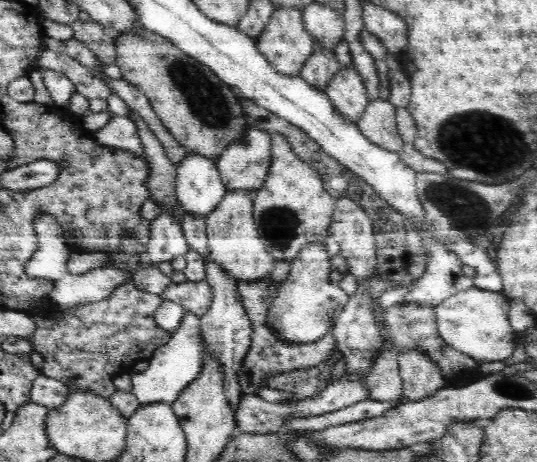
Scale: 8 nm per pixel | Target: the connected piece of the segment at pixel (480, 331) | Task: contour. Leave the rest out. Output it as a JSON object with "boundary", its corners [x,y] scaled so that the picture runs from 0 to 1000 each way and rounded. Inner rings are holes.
{"boundary":[[[886,615],[810,662],[814,712],[823,736],[892,786],[950,775],[961,753],[961,721],[946,695],[950,647],[933,632],[898,628]]]}

